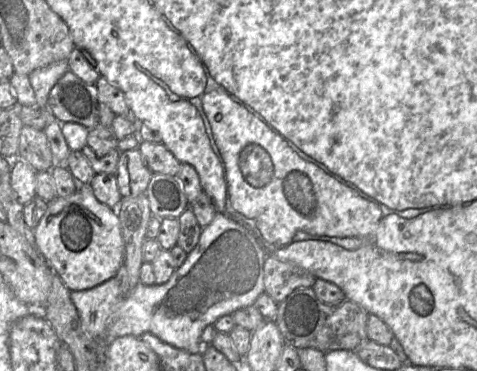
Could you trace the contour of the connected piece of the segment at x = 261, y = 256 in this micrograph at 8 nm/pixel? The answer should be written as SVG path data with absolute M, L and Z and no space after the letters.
M216 214L212 222L202 228L197 245L187 254L184 263L175 269L170 279L161 285L144 285L141 282L127 295L123 295L116 278L88 290L71 291L73 302L84 331L96 341L125 335L141 337L152 333L163 342L192 354L203 354L201 334L205 327L213 325L223 315L251 306L264 293L264 261L267 254L255 237L242 225L224 214Z

